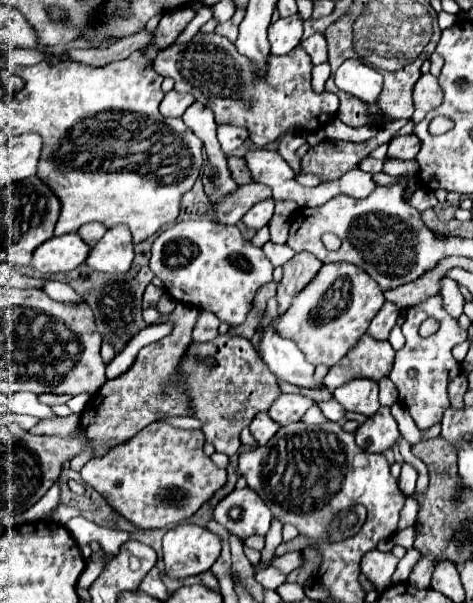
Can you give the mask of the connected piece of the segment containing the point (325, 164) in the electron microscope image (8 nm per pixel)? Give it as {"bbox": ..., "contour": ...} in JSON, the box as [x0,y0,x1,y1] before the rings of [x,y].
{"bbox":[303,119,408,183],"contour":[[[401,119],[387,123],[379,129],[379,133],[365,141],[365,143],[347,143],[347,141],[335,141],[325,139],[323,143],[309,147],[309,151],[303,155],[303,171],[315,173],[323,177],[323,183],[335,181],[347,171],[355,169],[375,147],[389,143],[391,137],[407,123],[408,120]]]}

